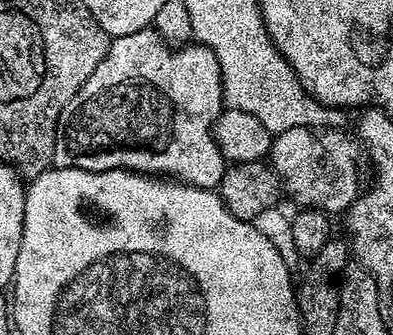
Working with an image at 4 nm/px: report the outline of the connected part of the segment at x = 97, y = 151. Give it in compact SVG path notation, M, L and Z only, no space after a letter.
M153 29L131 32L131 36L119 36L112 39L109 44L107 56L95 68L93 75L79 88L75 96L59 112L57 121L57 131L55 132L55 152L53 153L53 166L62 166L71 168L77 166L81 170L90 170L91 172L103 172L104 170L134 170L137 174L148 174L150 176L168 176L170 179L184 182L191 186L198 186L204 190L216 191L223 180L227 161L222 156L220 148L213 138L213 125L223 111L223 88L221 87L221 73L219 72L219 62L215 60L215 54L200 44L185 44L180 48L174 48L165 42L164 39Z

